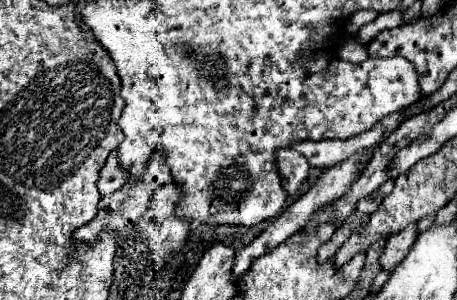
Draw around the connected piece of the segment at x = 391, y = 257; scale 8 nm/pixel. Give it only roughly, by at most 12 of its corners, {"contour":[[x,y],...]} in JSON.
{"contour":[[416,224],[390,236],[380,256],[382,270],[408,256],[416,240]]}

